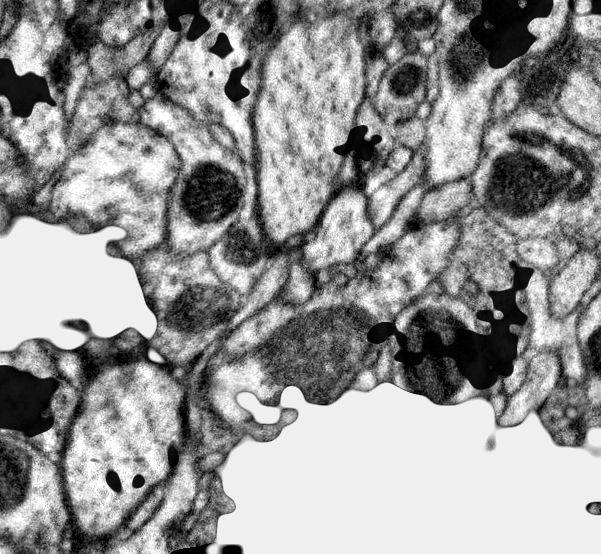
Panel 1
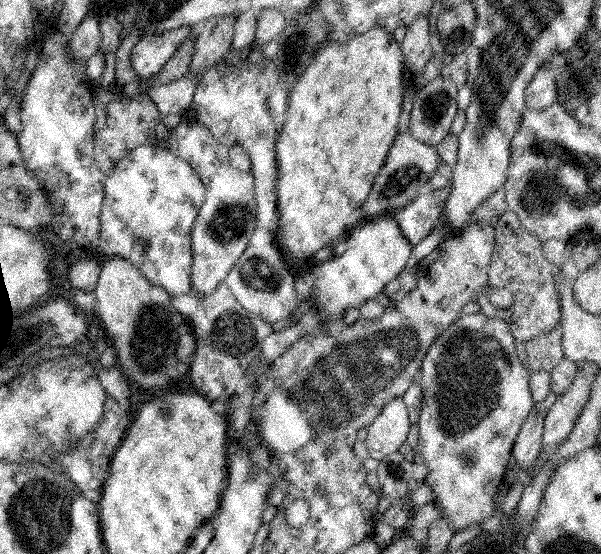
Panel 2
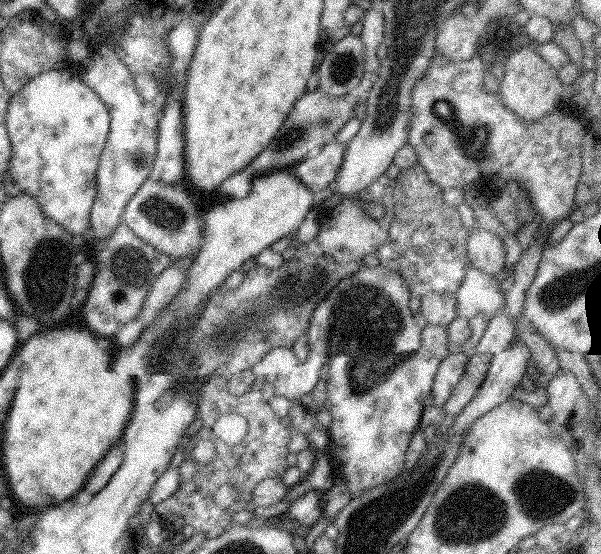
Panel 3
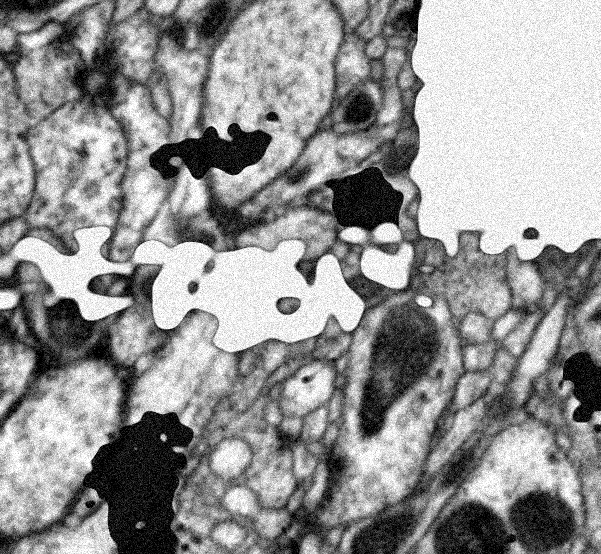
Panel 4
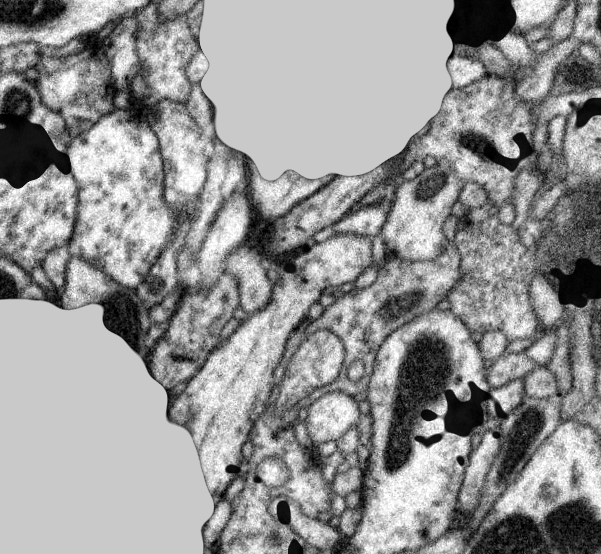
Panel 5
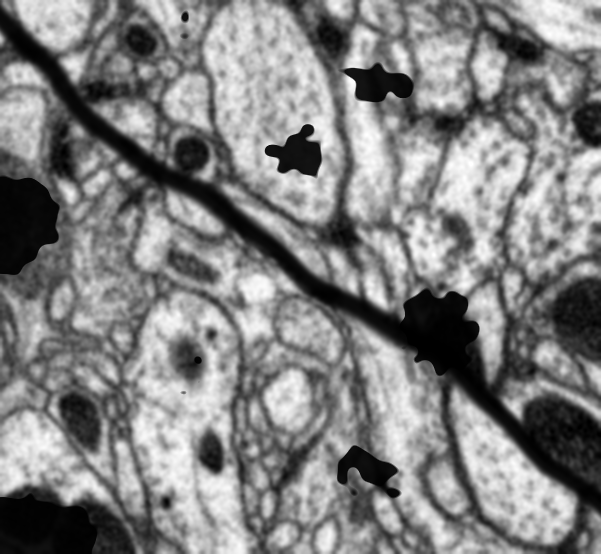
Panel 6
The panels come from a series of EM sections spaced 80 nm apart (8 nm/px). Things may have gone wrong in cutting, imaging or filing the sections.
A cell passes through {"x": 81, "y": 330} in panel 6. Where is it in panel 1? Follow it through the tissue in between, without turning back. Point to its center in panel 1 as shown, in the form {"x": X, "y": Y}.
{"x": 487, "y": 255}

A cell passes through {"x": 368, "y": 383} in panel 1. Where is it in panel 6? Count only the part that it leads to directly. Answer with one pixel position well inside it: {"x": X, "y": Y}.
{"x": 289, "y": 403}

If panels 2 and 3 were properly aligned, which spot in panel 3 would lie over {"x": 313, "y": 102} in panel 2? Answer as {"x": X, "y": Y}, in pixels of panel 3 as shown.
{"x": 226, "y": 41}

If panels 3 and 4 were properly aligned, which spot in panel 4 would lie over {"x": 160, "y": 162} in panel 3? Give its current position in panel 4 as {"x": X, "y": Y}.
{"x": 182, "y": 185}

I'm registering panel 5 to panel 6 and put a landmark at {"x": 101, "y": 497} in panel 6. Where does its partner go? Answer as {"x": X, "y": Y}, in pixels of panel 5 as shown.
{"x": 499, "y": 509}

